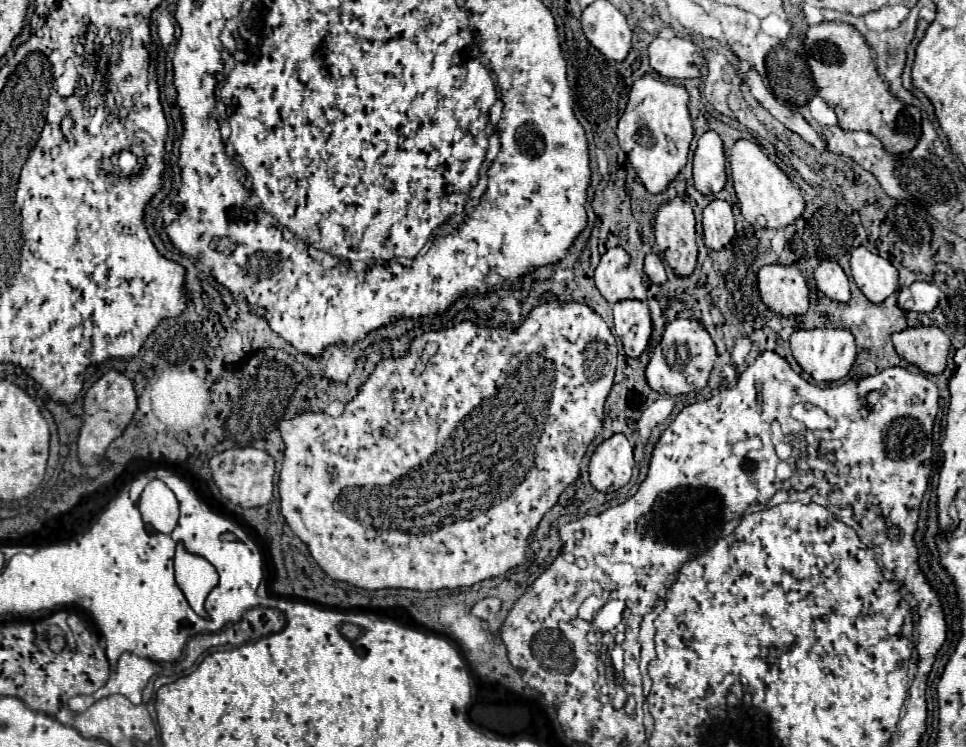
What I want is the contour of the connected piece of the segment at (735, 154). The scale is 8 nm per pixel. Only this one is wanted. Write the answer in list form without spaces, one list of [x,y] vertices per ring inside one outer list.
[[[740,139],[732,151],[730,151],[730,169],[732,169],[732,181],[738,195],[740,211],[744,219],[754,227],[760,229],[760,217],[764,219],[764,227],[770,229],[782,229],[796,219],[800,219],[806,201],[802,197],[802,191],[796,183],[792,183],[766,155],[764,151],[746,139]]]

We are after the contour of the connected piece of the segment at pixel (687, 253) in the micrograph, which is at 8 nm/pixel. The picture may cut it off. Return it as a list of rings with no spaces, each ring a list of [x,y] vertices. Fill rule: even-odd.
[[[680,197],[666,203],[654,223],[656,245],[678,277],[690,277],[696,269],[698,249],[692,207]]]

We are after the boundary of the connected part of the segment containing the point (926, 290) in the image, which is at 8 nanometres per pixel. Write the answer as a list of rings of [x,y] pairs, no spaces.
[[[916,281],[898,293],[898,307],[912,313],[924,313],[936,309],[940,299],[940,289],[934,283]]]

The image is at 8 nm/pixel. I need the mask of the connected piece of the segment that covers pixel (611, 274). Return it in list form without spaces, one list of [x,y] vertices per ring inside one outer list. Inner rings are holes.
[[[622,247],[608,249],[596,267],[596,287],[608,303],[622,299],[646,299],[642,275],[630,263]]]

